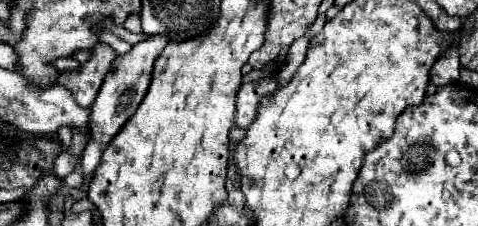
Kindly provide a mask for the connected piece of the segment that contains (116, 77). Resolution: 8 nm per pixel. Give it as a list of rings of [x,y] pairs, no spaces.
[[[155,35],[149,41],[137,43],[129,53],[117,57],[111,65],[111,71],[107,73],[99,95],[91,107],[91,117],[89,117],[89,125],[91,125],[91,141],[87,143],[83,157],[81,157],[81,171],[83,175],[91,177],[101,163],[101,153],[107,149],[107,145],[111,143],[111,139],[121,131],[121,127],[127,123],[127,119],[131,119],[131,115],[135,115],[139,103],[145,97],[145,91],[149,89],[151,83],[151,73],[153,73],[153,65],[159,57],[159,53],[163,51],[167,43],[167,35]]]

